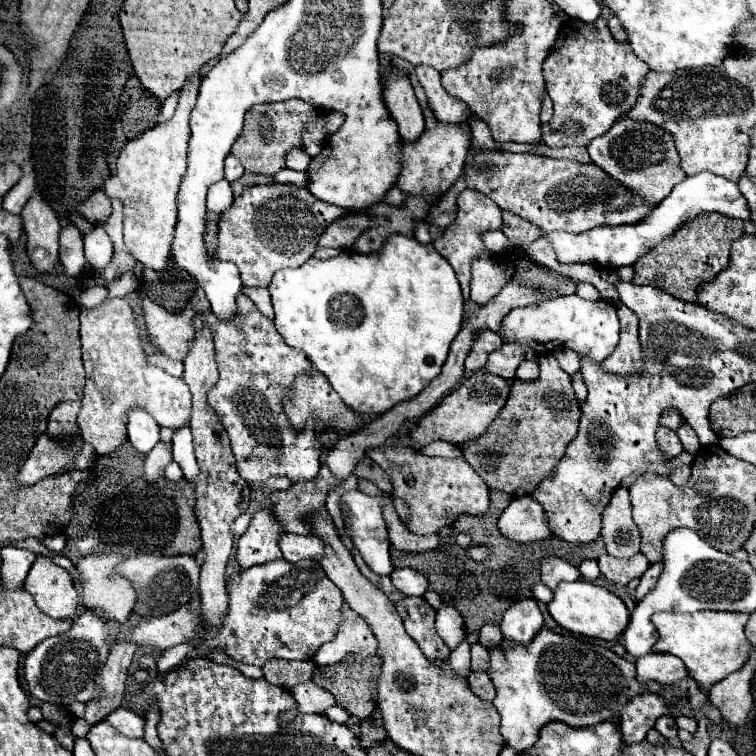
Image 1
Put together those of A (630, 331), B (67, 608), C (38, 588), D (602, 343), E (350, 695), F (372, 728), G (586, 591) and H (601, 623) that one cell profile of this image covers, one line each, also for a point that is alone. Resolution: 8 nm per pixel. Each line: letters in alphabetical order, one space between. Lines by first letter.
A
B C
D
E
F
G H

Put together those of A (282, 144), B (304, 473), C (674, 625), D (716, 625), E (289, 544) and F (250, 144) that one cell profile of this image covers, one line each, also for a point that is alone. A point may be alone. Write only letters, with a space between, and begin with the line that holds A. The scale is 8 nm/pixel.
A F
B
C D
E

